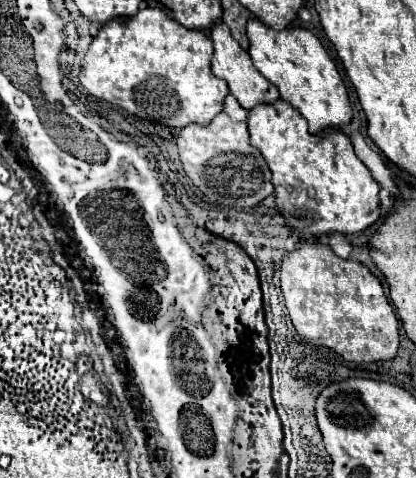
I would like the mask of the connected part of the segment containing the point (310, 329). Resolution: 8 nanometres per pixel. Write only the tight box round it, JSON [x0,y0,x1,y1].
[280,243,398,361]

